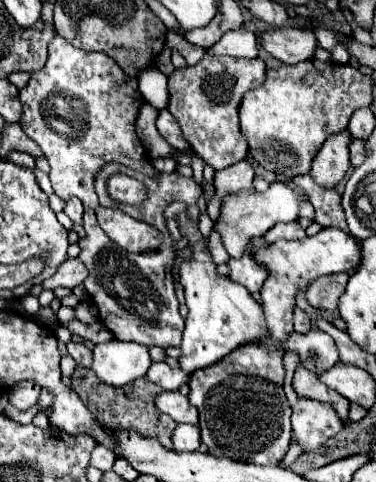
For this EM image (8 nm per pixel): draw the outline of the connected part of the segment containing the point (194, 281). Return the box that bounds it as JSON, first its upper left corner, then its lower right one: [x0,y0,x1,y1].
[176,211,268,373]

